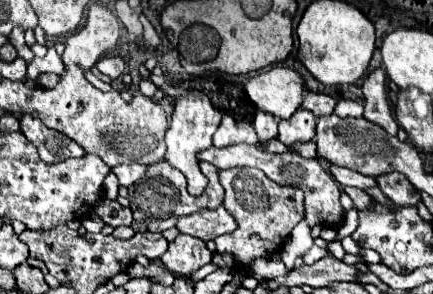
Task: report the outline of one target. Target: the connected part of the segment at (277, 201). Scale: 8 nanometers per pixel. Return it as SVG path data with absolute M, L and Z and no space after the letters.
M230 168L220 170L220 184L226 190L224 208L234 216L238 228L232 234L218 236L216 252L234 258L234 270L248 276L248 266L262 256L272 256L282 250L292 228L304 218L304 196L298 188L278 186L266 178L258 168Z

